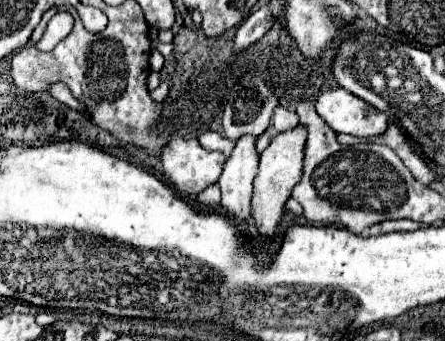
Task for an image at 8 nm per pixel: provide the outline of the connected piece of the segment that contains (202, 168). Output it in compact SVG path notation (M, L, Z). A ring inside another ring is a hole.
M172 137L162 151L164 175L184 197L196 197L208 185L216 183L222 163L224 155L220 151L206 151L196 139Z

